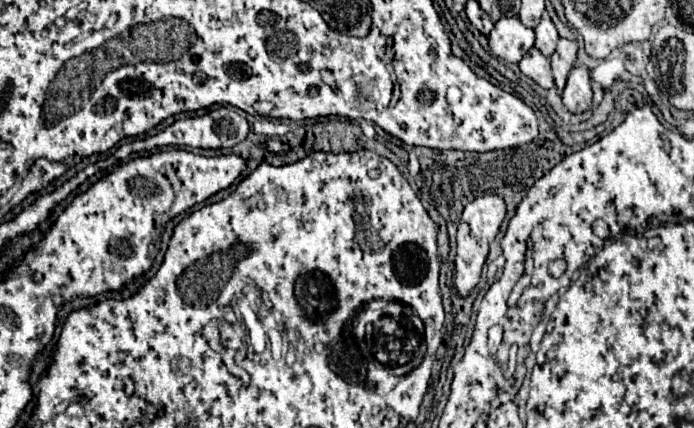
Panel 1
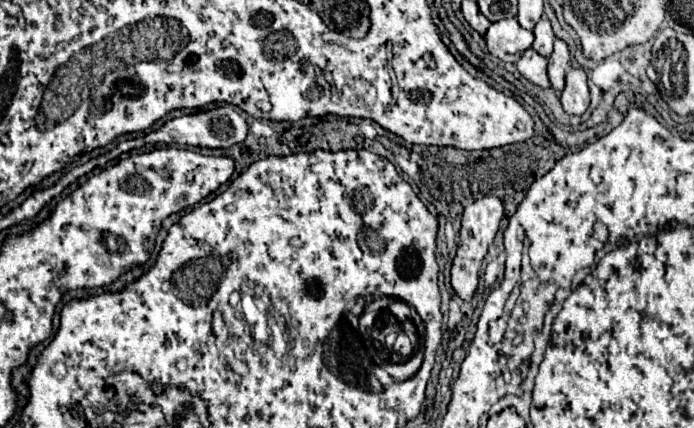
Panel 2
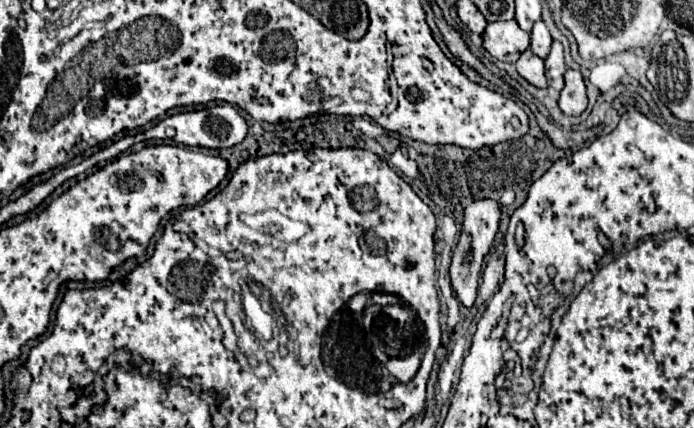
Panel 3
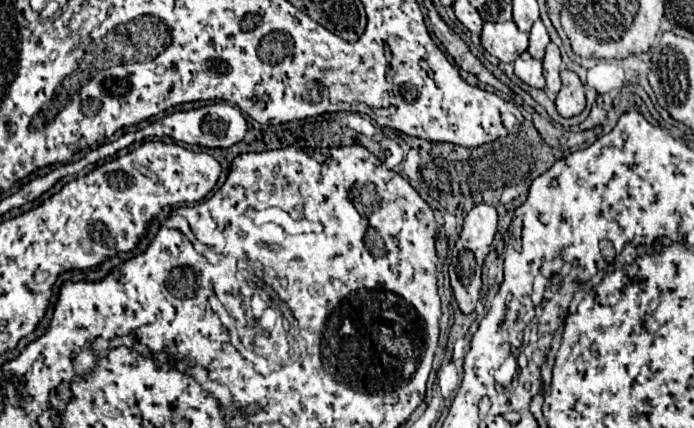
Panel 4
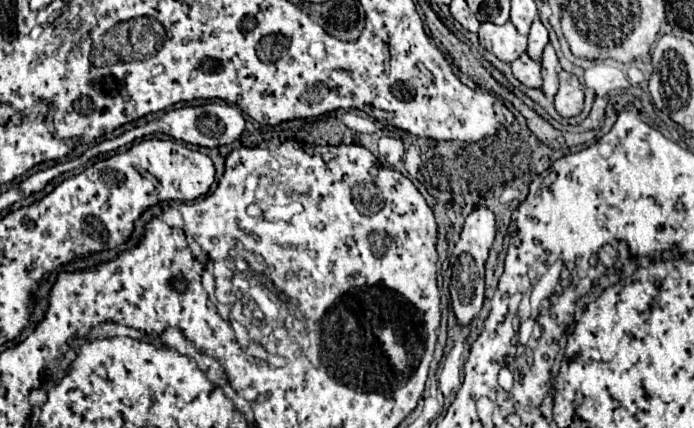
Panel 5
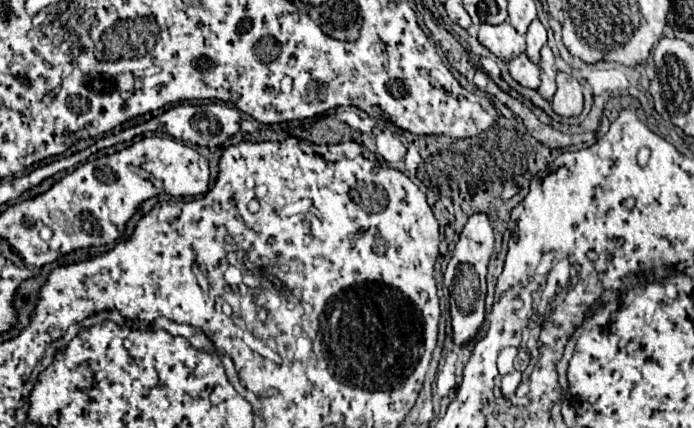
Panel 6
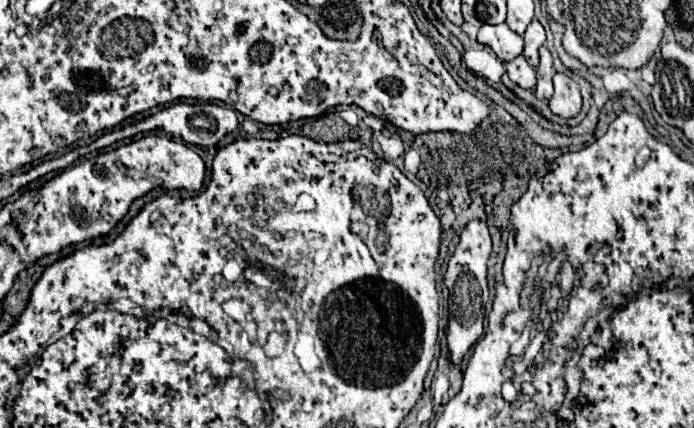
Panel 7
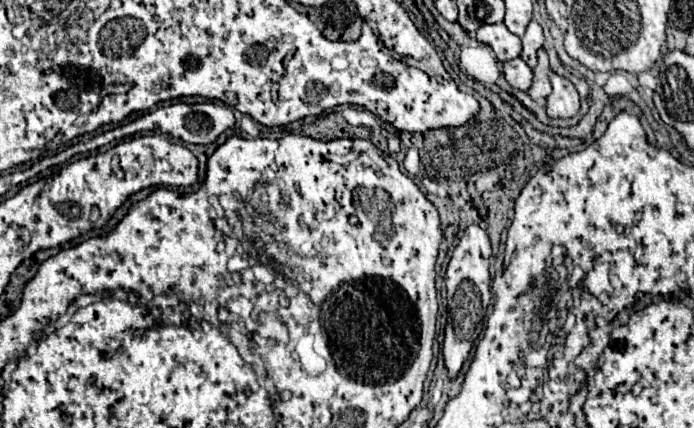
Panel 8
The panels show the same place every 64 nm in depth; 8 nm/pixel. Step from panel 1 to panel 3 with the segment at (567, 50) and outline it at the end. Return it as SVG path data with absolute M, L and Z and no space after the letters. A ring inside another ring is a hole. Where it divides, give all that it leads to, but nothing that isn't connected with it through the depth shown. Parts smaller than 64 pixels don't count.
M554 42L550 54L546 56L546 78L548 78L548 88L552 92L560 92L564 88L564 72L566 72L566 64L564 64L564 52L562 52L562 44Z

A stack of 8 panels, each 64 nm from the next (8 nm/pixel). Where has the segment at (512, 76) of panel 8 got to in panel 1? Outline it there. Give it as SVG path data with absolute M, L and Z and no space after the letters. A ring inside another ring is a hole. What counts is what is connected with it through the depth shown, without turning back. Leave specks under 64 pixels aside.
M530 48L524 54L522 62L518 62L518 68L522 70L524 76L532 78L542 88L554 88L554 80L552 80L552 70L550 70L548 58L542 56L538 48Z

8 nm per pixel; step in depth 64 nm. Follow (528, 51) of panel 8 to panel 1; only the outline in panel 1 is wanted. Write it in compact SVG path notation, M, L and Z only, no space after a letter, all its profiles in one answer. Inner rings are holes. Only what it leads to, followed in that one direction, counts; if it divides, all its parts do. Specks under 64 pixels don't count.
M544 14L540 24L536 26L536 48L544 54L544 56L552 56L552 52L556 50L556 42L558 42L558 32L556 32L556 26L552 24L550 16Z

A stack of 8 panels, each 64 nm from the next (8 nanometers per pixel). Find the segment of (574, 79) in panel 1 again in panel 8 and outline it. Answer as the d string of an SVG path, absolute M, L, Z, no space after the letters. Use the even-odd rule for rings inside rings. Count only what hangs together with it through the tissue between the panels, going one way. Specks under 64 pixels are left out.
M550 74L552 94L546 98L546 114L550 118L572 118L580 108L580 96L574 84L558 74Z

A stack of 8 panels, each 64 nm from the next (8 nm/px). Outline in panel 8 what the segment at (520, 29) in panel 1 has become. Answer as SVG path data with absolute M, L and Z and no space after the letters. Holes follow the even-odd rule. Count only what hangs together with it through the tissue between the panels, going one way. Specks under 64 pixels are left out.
M502 22L480 26L480 28L476 30L476 40L488 44L488 46L494 50L494 54L496 54L496 58L498 58L500 62L518 58L520 52L522 52L520 38L518 38L516 34L512 34Z

